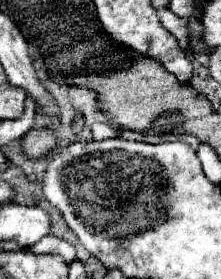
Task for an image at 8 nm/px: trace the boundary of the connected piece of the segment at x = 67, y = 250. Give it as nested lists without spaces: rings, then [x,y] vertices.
[[[54,235],[42,237],[38,243],[34,243],[28,249],[34,251],[34,253],[58,253],[58,255],[64,257],[66,263],[70,263],[74,259],[74,247],[66,239],[60,239],[60,237],[54,237]]]

